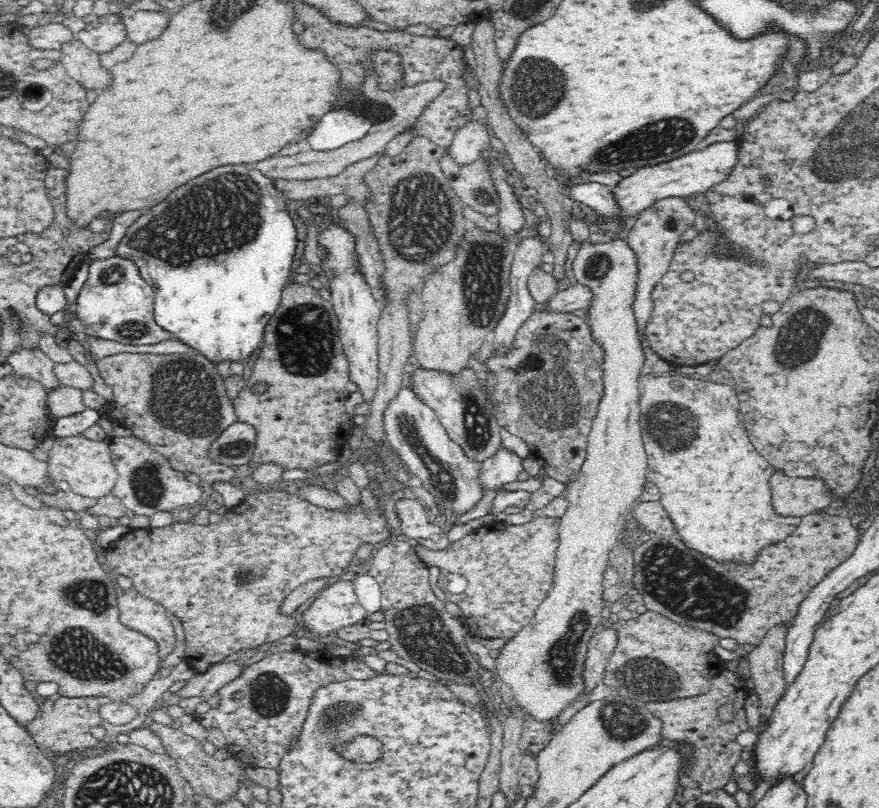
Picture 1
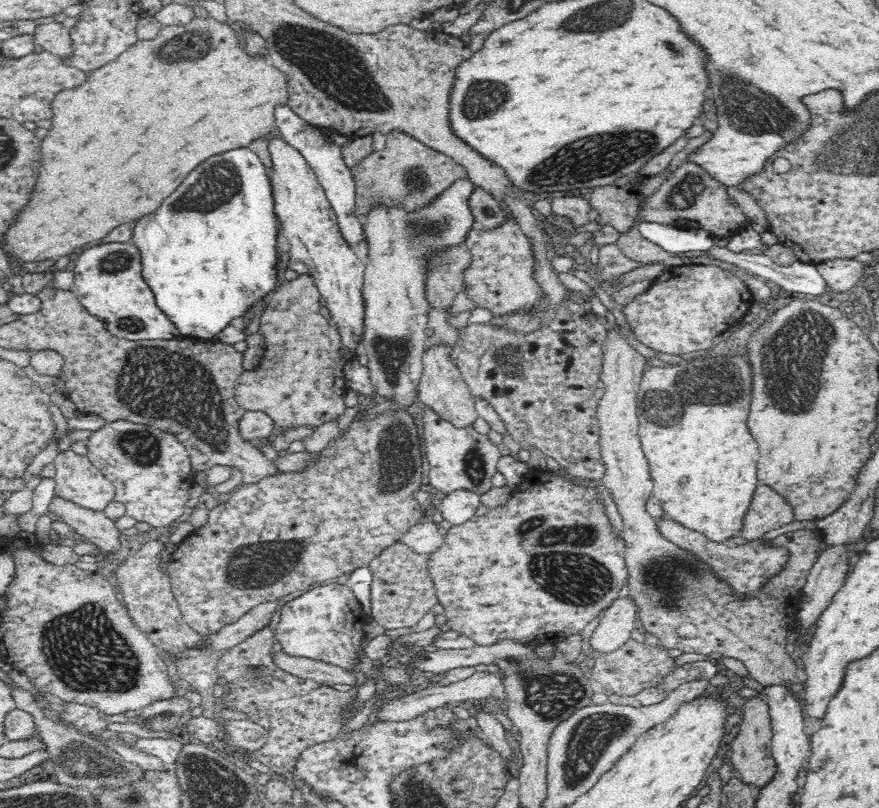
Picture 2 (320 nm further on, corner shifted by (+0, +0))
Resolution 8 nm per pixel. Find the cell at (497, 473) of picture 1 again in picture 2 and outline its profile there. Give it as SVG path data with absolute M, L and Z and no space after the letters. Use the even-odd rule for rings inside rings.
M456 490L448 493L439 504L444 520L452 525L467 524L475 516L478 506L482 505L481 494L474 490Z

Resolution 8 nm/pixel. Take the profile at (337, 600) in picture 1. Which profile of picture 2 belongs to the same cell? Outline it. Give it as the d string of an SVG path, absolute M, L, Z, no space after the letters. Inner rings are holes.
M335 581L334 584L314 587L288 601L281 609L274 633L283 652L318 659L356 673L356 656L360 652L360 642L365 638L364 624L368 619L349 586Z

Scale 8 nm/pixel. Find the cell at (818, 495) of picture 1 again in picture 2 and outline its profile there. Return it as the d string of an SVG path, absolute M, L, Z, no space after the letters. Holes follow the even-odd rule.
M760 484L756 498L752 500L752 510L748 510L748 526L744 530L744 536L740 537L748 541L757 540L764 532L779 529L794 520L795 506L770 486Z

